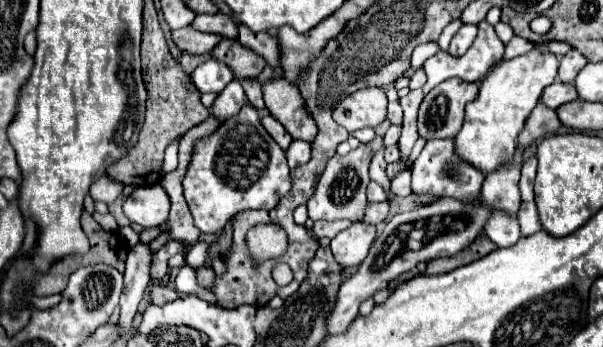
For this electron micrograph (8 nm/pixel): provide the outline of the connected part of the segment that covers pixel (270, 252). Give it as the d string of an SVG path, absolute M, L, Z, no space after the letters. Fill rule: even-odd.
M260 225L248 233L248 247L256 261L280 257L286 251L286 231L274 225Z

